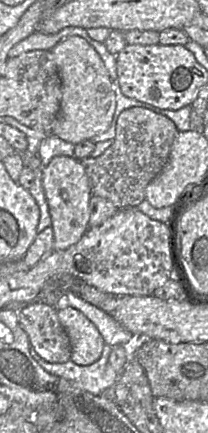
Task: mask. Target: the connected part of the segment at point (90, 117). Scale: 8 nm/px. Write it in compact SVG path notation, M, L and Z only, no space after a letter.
M71 36L51 49L62 81L60 111L51 134L74 145L107 131L114 118L116 94L97 51L83 38Z

